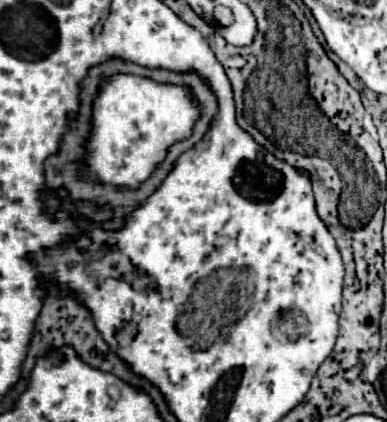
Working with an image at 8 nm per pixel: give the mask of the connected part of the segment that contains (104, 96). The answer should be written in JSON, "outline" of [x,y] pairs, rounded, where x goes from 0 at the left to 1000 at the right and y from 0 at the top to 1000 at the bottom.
{"outline":[[[297,178],[271,187],[240,249],[240,310],[225,339],[230,372],[220,419],[282,438],[359,443],[401,391],[421,382],[437,344],[494,320],[514,249],[478,206],[411,201],[354,178]]]}

